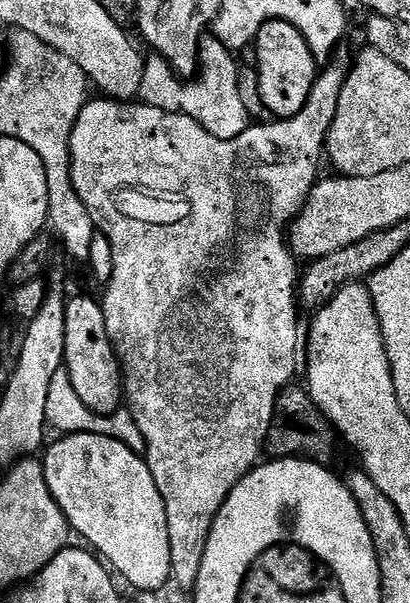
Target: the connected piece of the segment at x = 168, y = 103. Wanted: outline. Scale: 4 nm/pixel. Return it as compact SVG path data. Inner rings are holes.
M206 36L201 39L201 57L195 77L192 80L182 80L164 58L146 57L140 101L144 105L154 106L172 114L191 116L191 120L207 128L211 136L219 136L219 140L238 138L244 130L249 129L251 119L239 96L239 62L233 58L236 58L234 51L228 50L217 38Z

